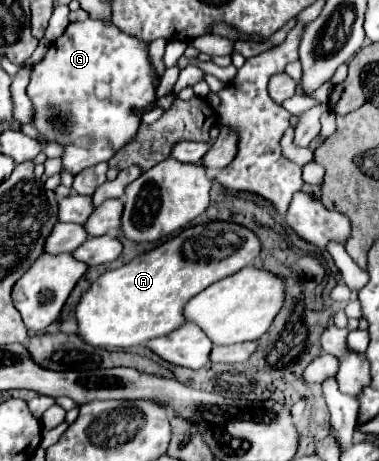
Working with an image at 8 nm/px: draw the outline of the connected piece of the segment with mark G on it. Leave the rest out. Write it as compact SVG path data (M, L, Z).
M93 18L71 22L63 36L51 42L45 58L33 66L31 82L27 86L27 96L33 104L31 124L45 142L63 146L63 170L75 176L99 162L109 162L121 146L127 146L137 136L143 114L157 100L155 80L159 80L159 74L149 58L147 42L137 42L137 38L117 30L111 22L97 22Z

